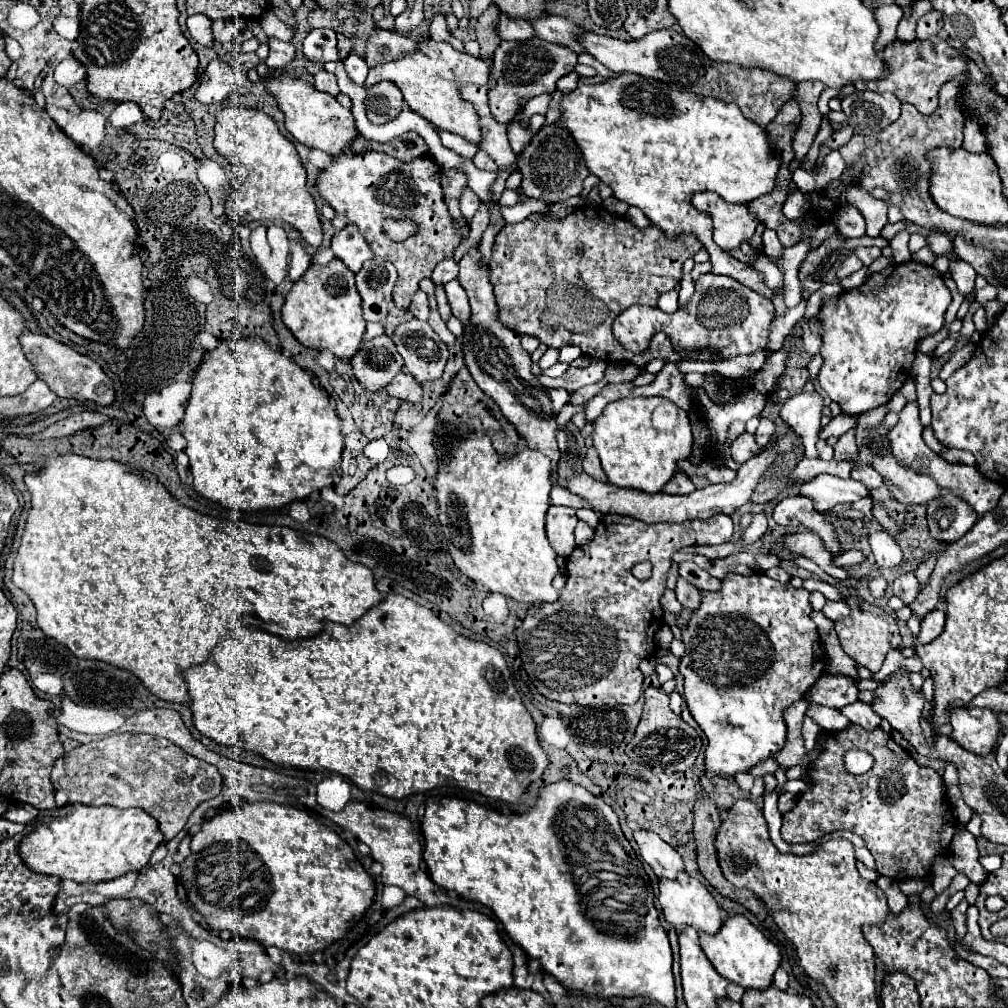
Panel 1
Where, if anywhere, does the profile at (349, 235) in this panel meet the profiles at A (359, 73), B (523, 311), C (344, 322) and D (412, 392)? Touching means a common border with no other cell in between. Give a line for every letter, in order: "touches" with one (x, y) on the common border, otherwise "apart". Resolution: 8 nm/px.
A: apart
B: apart
C: touches (345, 265)
D: apart

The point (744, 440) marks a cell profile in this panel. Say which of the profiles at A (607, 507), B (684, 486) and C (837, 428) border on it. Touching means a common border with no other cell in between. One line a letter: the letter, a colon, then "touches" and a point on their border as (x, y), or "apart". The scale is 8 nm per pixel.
A: touches (752, 456)
B: apart
C: apart

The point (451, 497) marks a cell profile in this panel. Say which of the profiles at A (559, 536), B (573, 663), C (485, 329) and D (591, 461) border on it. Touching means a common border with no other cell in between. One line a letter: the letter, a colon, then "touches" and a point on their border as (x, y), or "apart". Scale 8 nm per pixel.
A: touches (546, 533)
B: touches (546, 602)
C: touches (545, 455)
D: apart

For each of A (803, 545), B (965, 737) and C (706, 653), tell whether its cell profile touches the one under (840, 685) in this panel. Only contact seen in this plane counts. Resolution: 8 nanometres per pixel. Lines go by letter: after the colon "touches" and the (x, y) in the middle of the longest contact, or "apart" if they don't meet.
A: apart
B: apart
C: touches (813, 684)

